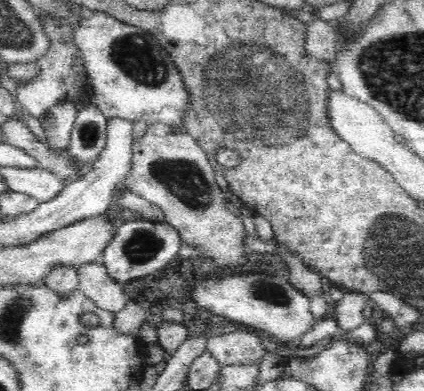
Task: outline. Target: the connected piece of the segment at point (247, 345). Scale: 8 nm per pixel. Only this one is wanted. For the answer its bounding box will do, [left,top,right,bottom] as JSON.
[204,330,267,367]

